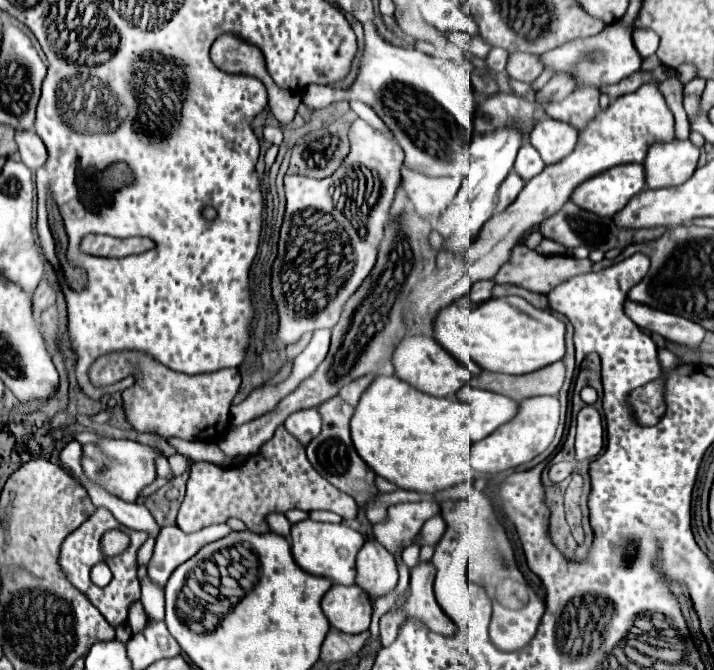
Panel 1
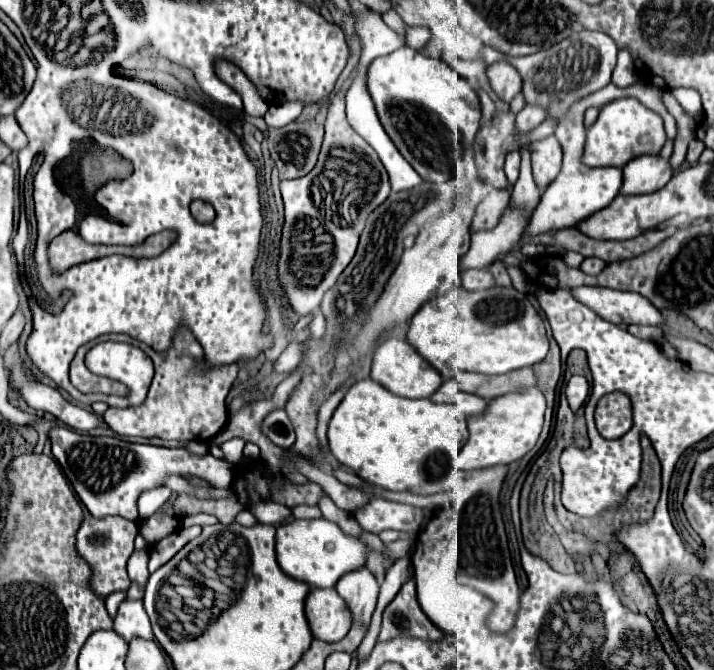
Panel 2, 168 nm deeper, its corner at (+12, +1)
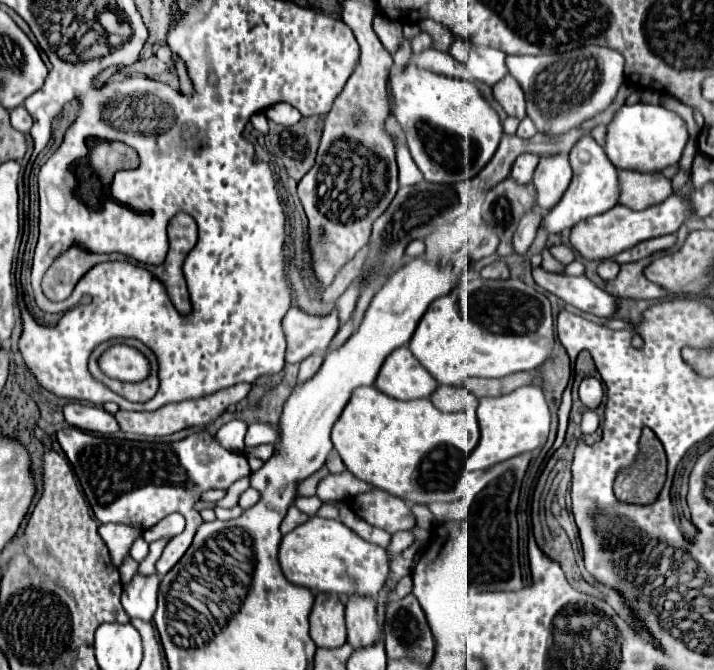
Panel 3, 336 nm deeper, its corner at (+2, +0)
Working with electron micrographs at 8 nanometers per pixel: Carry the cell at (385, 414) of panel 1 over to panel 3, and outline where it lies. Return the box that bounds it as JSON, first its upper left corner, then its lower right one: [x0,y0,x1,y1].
[332,386,480,504]

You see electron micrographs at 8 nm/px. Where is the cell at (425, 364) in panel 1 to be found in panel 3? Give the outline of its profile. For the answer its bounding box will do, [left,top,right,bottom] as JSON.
[374,346,438,400]

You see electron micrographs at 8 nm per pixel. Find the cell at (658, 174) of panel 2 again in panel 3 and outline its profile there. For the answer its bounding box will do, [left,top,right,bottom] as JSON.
[618,170,672,210]

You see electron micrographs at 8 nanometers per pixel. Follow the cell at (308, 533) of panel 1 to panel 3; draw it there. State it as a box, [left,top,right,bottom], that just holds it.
[278,516,390,598]

